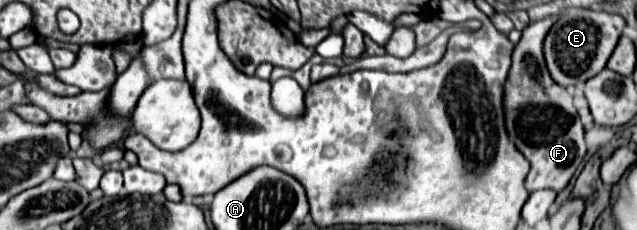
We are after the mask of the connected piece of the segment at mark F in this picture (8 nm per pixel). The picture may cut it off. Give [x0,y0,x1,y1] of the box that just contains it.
[504,17,586,193]

